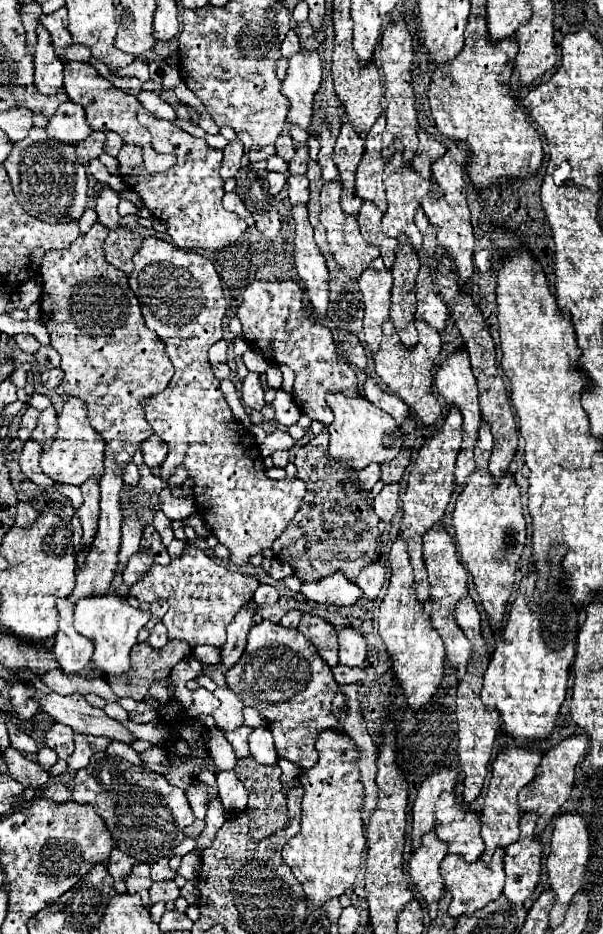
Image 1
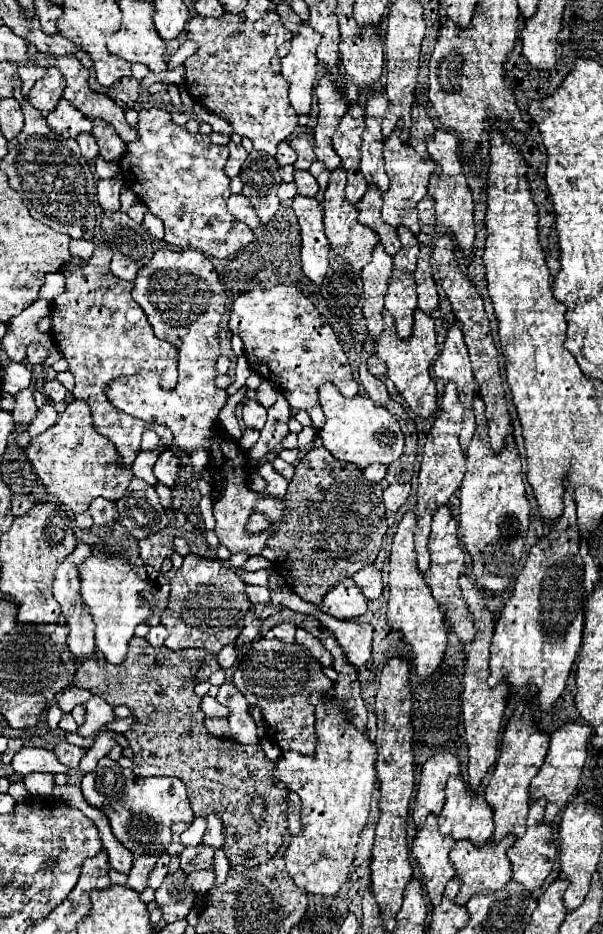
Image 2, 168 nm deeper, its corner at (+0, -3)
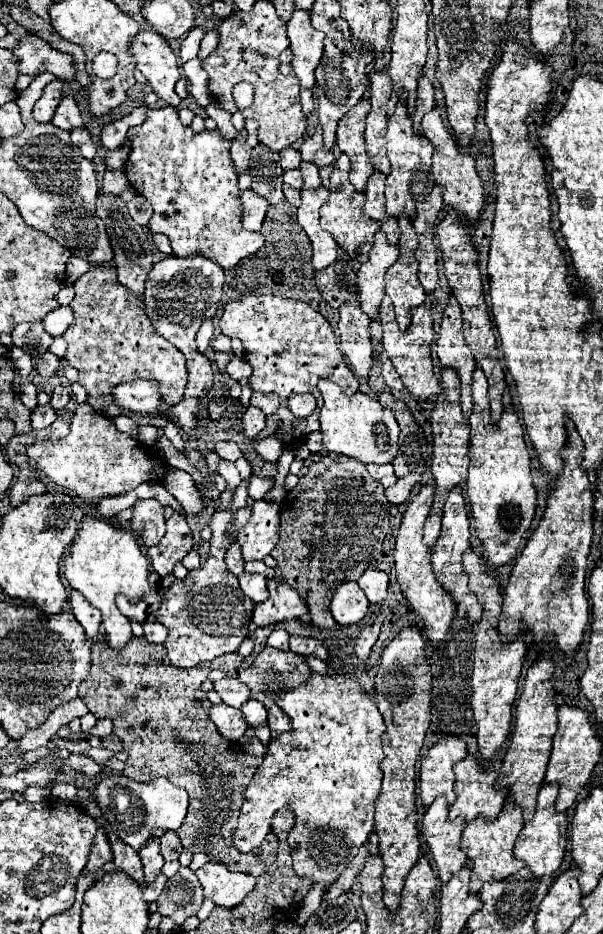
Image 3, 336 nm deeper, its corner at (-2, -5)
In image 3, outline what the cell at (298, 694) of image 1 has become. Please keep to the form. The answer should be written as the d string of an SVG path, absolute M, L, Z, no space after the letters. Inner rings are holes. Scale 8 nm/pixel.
M265 648L249 668L239 672L239 680L251 688L251 698L263 702L263 706L267 708L267 722L269 722L269 728L273 734L281 734L281 732L289 730L289 720L283 712L279 712L279 706L275 704L275 696L283 694L299 684L305 684L309 678L311 678L311 670L303 656L293 654L291 650L279 652L275 648Z

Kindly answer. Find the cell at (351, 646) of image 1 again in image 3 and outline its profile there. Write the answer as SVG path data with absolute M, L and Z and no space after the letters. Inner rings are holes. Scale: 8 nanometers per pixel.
M371 624L371 626L367 626L367 628L361 630L361 634L359 634L357 642L355 642L355 654L357 654L359 660L365 662L369 658L371 646L375 644L375 640L379 636L379 628L381 628L381 624Z

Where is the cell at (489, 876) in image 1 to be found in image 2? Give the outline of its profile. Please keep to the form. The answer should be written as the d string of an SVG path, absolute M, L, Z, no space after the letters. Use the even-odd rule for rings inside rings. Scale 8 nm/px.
M505 836L499 844L485 844L481 846L481 850L477 850L471 842L455 842L453 850L449 852L449 858L453 862L455 868L455 876L461 880L461 890L455 898L457 906L465 906L469 902L471 896L481 894L481 892L495 892L501 890L509 880L511 880L511 866L509 866L509 858L507 858L507 848L511 846L515 838L513 836Z

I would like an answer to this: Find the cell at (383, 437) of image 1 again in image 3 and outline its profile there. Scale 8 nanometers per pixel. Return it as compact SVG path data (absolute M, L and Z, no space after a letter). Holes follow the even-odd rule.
M319 380L317 388L323 396L321 408L321 434L323 434L323 448L335 454L345 454L351 458L361 460L363 464L387 464L397 456L397 438L399 438L399 424L391 410L383 408L377 398L355 392L353 396L345 396L341 388L331 380Z

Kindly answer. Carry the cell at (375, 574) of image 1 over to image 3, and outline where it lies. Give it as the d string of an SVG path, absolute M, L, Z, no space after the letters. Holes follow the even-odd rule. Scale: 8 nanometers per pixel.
M367 568L367 572L363 572L363 576L357 580L357 584L361 586L361 590L369 598L369 602L379 604L387 596L389 576L377 568Z

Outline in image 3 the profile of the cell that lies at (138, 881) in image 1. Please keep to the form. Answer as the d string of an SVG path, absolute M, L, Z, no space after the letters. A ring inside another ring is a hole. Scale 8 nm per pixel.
M151 838L141 850L139 850L141 862L143 862L143 870L145 870L145 886L149 886L159 874L161 874L161 866L163 866L163 856L159 852L159 840Z

